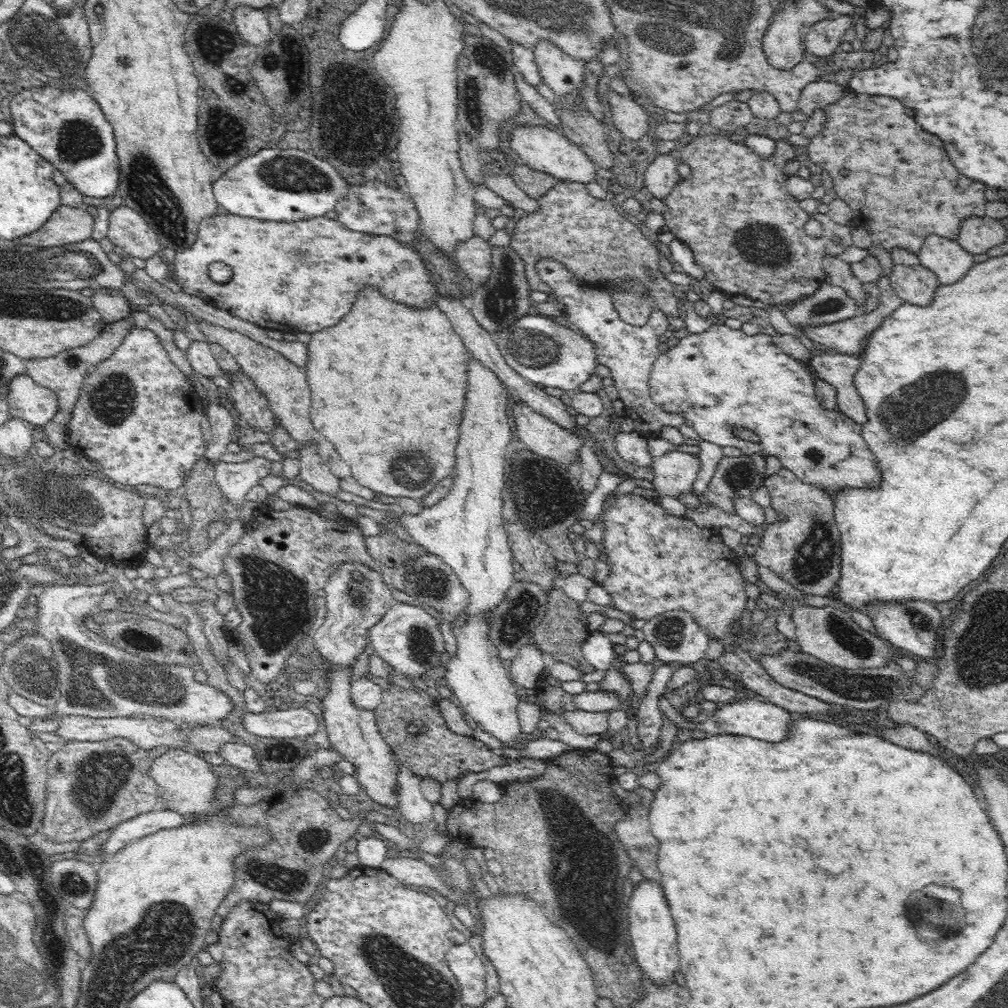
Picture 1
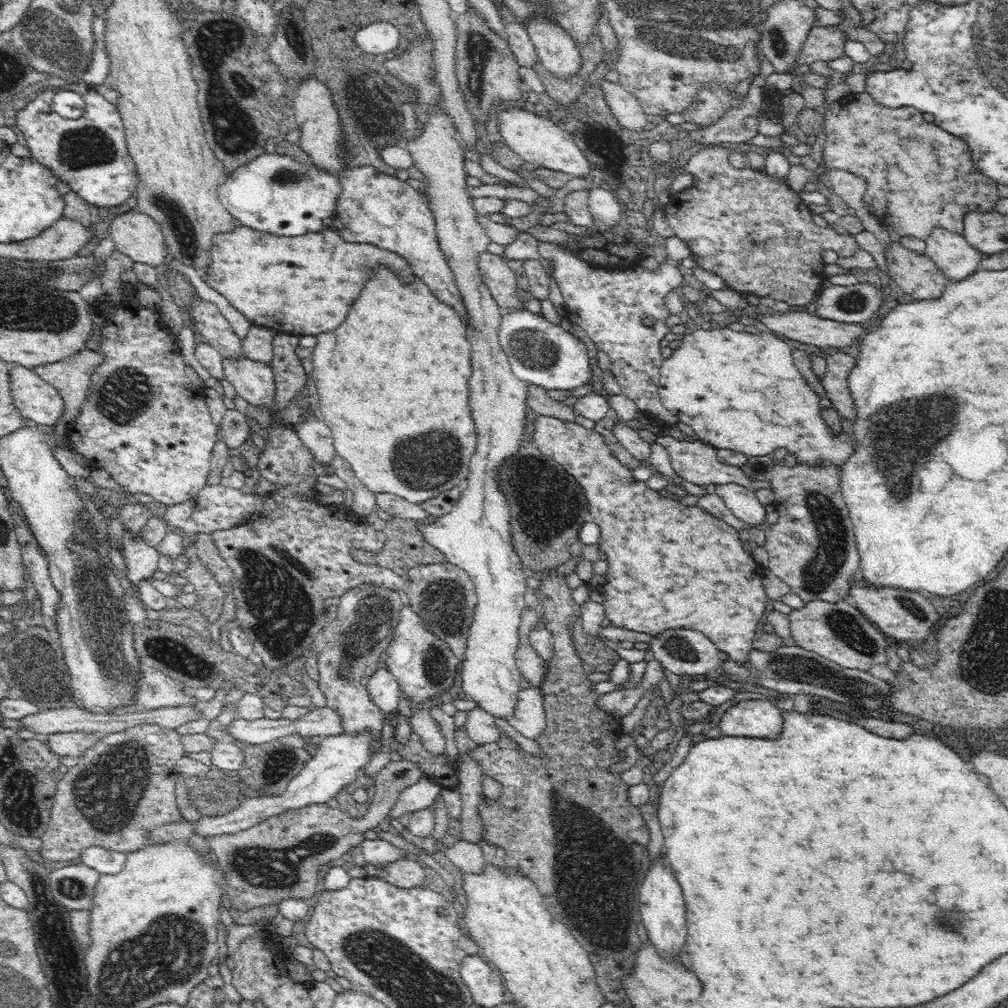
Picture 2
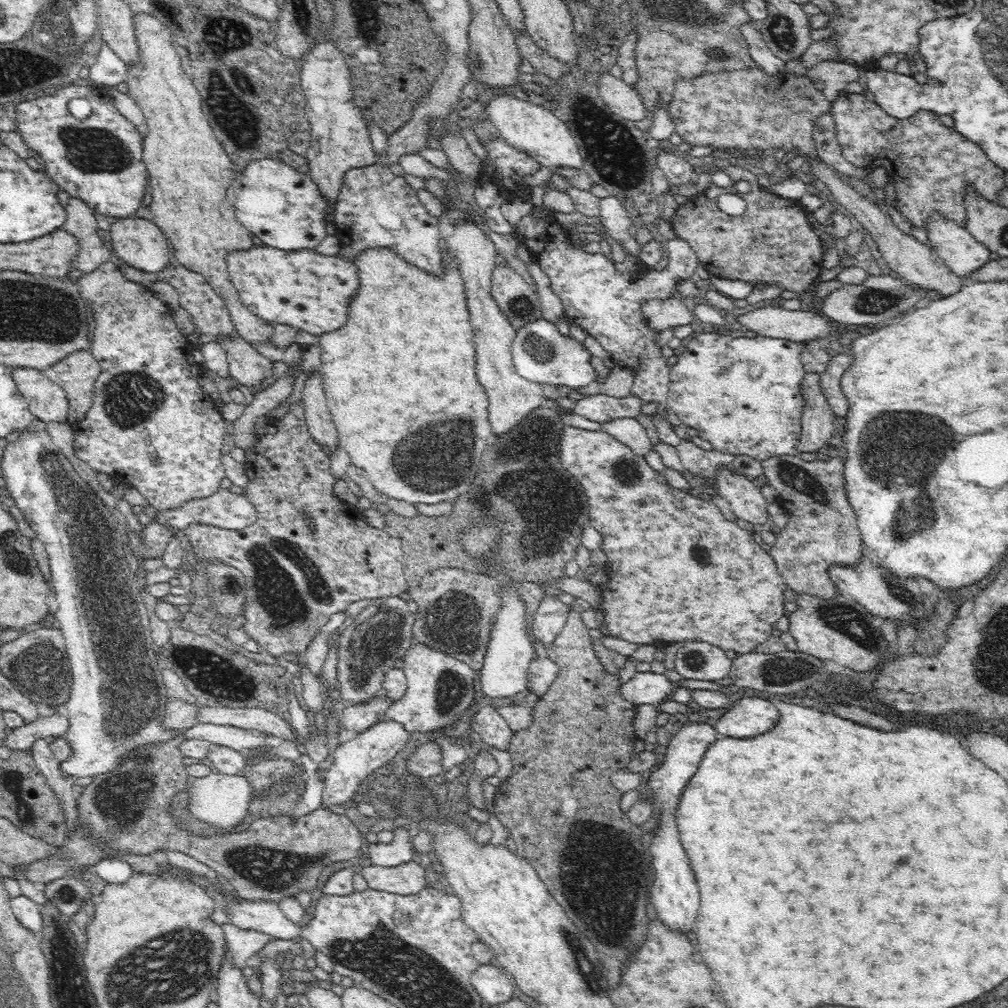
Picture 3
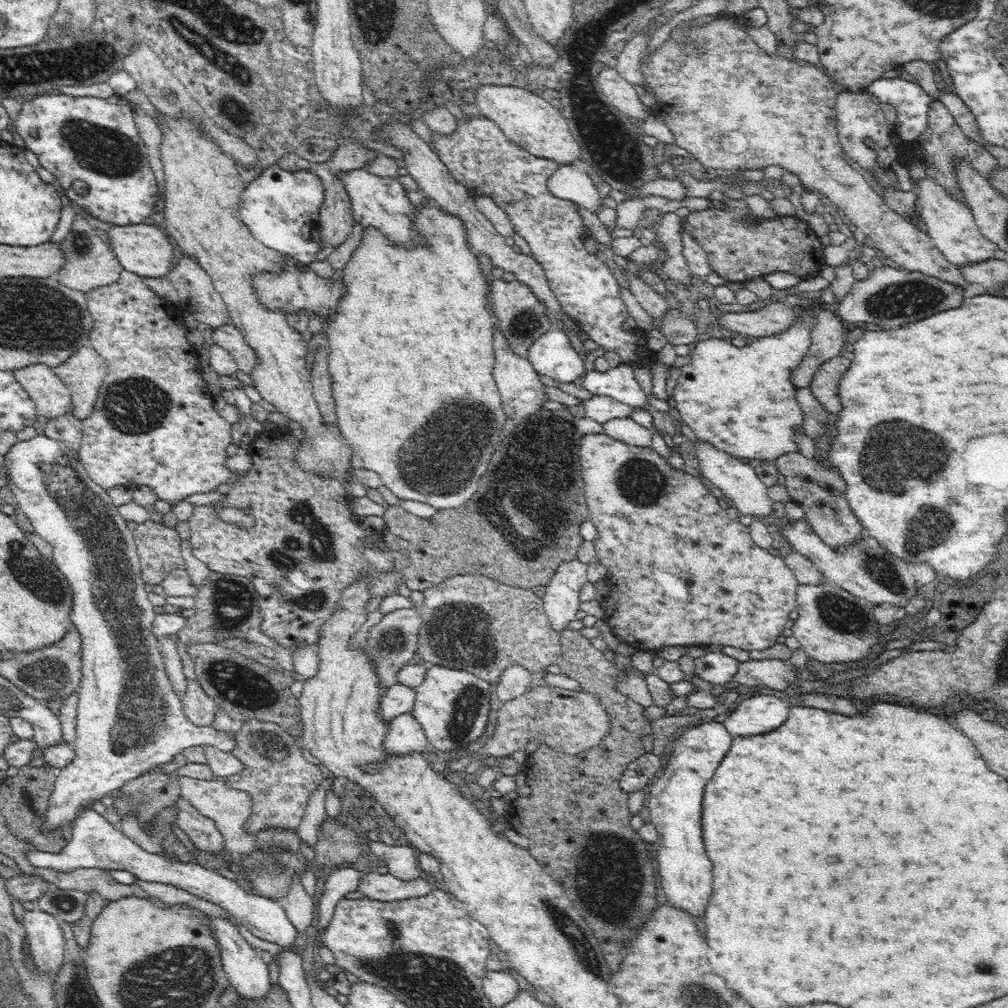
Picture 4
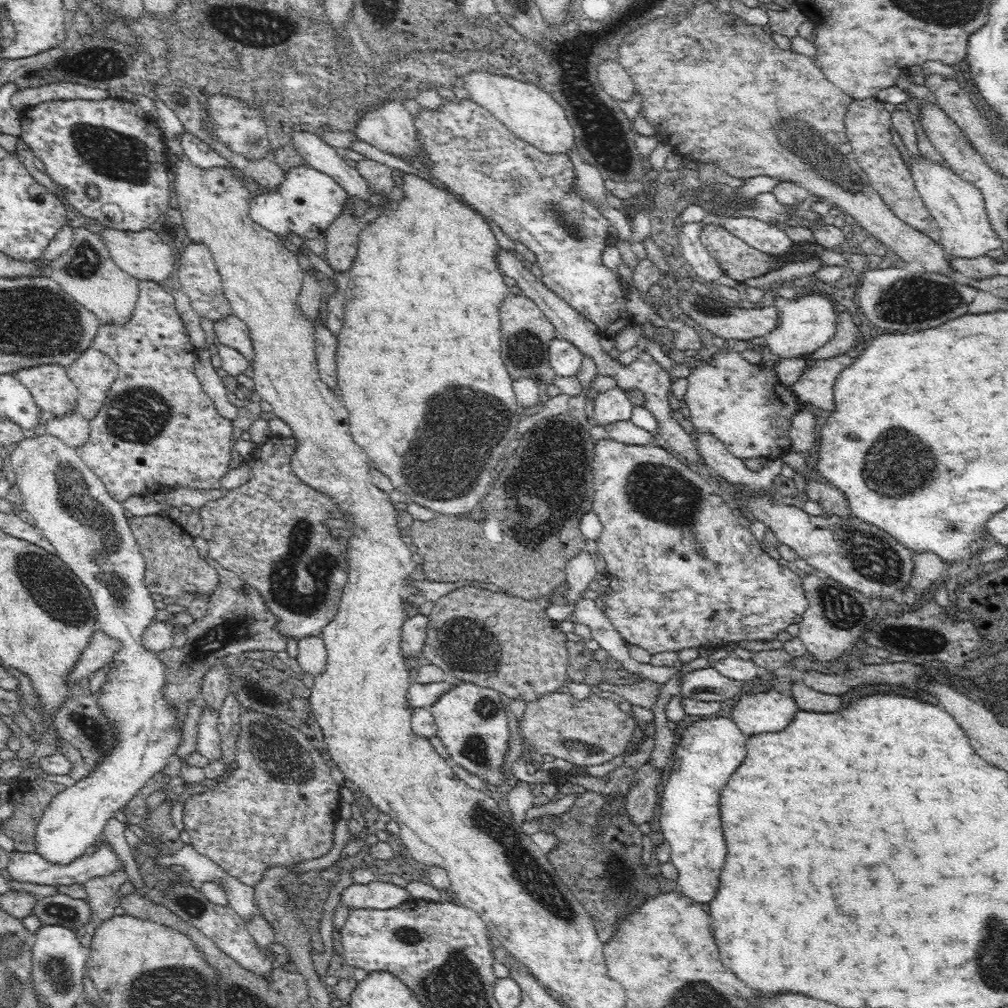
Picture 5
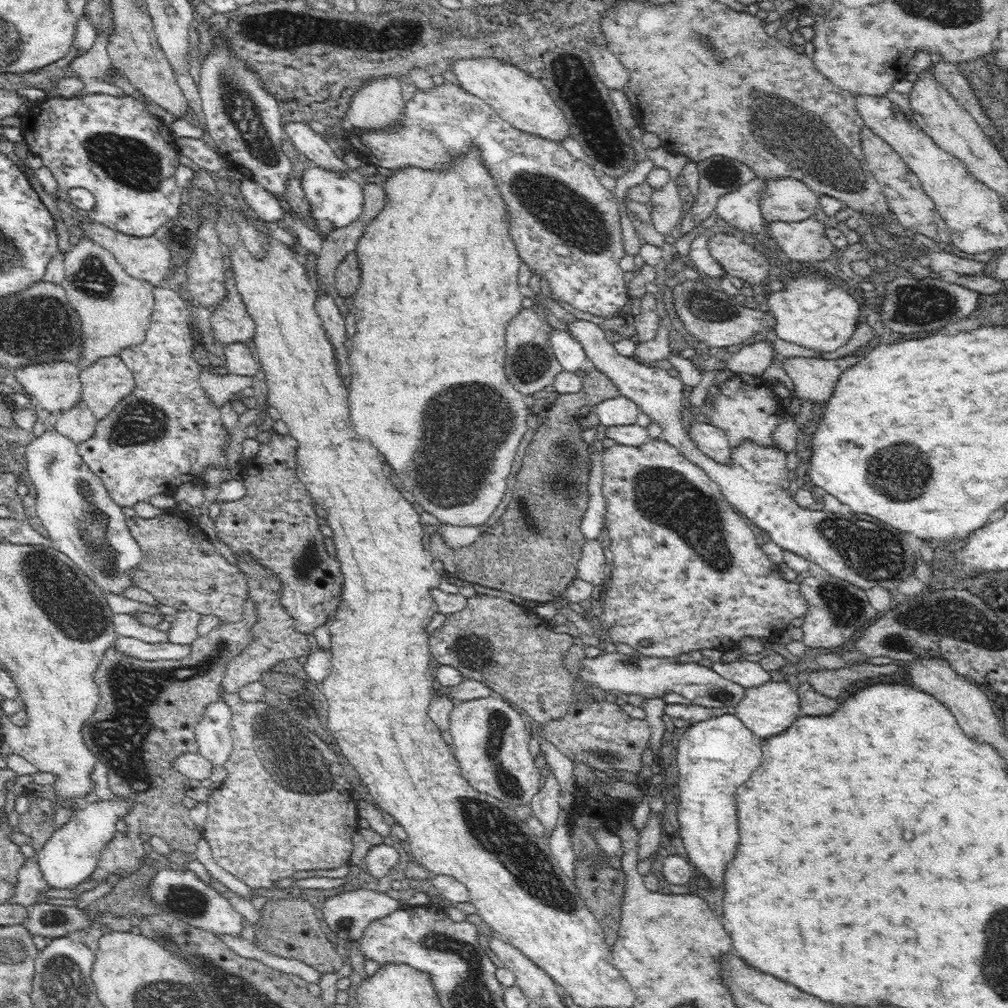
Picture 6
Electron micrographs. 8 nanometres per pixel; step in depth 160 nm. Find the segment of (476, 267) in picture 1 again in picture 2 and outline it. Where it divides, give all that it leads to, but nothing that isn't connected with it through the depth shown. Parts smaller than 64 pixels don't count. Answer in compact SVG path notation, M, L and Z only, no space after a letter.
M494 254L479 256L479 272L483 281L503 312L526 310L518 292L518 277L506 262Z

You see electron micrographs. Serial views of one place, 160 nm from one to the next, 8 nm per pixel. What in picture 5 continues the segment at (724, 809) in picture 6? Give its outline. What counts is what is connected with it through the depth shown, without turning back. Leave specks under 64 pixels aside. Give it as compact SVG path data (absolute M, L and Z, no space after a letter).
M720 715L700 718L682 725L673 748L672 774L660 802L660 828L672 848L672 864L678 868L680 892L692 901L709 903L718 890L726 842L720 820L720 792L746 758L749 735L742 733L732 718Z

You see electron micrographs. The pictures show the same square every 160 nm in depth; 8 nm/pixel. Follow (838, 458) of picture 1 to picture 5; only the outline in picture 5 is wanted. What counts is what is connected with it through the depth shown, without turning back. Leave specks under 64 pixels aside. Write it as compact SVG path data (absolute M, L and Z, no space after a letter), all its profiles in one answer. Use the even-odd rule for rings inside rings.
M821 292L806 293L793 299L776 296L773 306L778 310L778 325L765 336L766 346L780 358L798 358L816 352L832 340L837 331L838 311L834 305L834 299ZM716 352L710 364L702 364L700 368L692 370L687 379L687 391L683 397L686 398L692 424L698 432L712 433L733 456L742 460L756 456L774 460L790 450L791 418L800 410L801 403L791 390L784 388L776 373L769 367L750 366L748 361L744 362L740 356L734 360L734 354L730 352Z

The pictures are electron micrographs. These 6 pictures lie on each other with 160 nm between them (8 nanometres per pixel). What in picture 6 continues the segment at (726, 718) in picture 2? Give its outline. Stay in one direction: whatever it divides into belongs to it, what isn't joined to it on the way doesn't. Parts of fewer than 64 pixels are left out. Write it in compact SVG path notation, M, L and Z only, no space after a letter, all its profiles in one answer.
M773 677L766 684L745 689L744 698L735 706L735 715L756 737L770 738L790 728L796 718L802 715L800 697L790 683Z

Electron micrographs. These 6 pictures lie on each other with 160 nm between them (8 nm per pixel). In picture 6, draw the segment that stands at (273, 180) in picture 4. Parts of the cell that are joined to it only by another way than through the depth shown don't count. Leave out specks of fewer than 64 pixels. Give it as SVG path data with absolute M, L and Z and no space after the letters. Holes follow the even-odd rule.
M309 167L300 178L304 196L310 206L310 216L316 218L318 226L326 230L336 230L356 222L364 212L365 194L362 180L355 173L328 170L322 167ZM244 177L244 180L238 182L238 192L244 204L260 220L276 222L284 216L282 201L254 179Z

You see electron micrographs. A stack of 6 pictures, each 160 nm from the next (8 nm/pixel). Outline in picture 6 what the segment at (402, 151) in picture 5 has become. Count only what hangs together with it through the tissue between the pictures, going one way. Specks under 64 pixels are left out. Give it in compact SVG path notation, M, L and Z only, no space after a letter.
M374 78L354 92L346 117L351 127L392 128L402 122L404 108L400 80Z

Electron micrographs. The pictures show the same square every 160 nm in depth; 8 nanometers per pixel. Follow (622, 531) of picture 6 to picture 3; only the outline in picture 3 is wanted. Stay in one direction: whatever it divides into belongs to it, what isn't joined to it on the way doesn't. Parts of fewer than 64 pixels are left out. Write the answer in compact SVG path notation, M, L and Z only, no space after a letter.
M564 428L564 432L562 432L562 436L560 436L560 462L562 462L562 466L582 484L582 488L584 488L584 493L586 493L586 498L588 499L588 509L589 509L589 525L591 527L594 527L600 535L602 535L602 544L600 548L607 554L608 556L608 562L610 562L610 566L608 566L608 584L603 584L601 586L602 590L602 602L600 608L604 608L604 616L605 616L605 624L609 628L610 635L616 638L620 638L622 640L626 640L628 642L634 642L634 644L660 644L664 645L669 642L684 642L684 641L698 641L698 642L706 642L708 644L717 646L718 648L721 648L722 650L734 650L734 652L738 652L741 654L748 654L748 652L752 652L752 648L756 648L759 644L762 644L766 640L772 636L771 630L773 629L772 626L778 622L778 619L781 619L784 616L784 604L786 603L785 595L788 590L790 590L790 587L786 585L786 582L783 581L782 573L779 572L779 569L775 566L775 560L771 557L771 554L767 551L764 551L760 547L760 545L756 542L754 542L753 536L751 535L751 532L740 528L738 524L735 522L729 522L726 520L726 518L723 516L722 512L720 511L720 508L718 506L714 505L714 503L708 502L705 500L705 498L700 498L699 496L694 496L690 493L688 493L686 490L677 490L674 489L665 478L664 475L660 474L656 470L653 470L650 465L648 465L648 462L645 460L644 455L638 455L634 453L634 451L631 450L631 448L628 448L628 446L625 446L624 444L621 444L618 440L616 440L613 436L610 436L610 434L605 433L604 431L590 431L590 430L583 430L580 428Z

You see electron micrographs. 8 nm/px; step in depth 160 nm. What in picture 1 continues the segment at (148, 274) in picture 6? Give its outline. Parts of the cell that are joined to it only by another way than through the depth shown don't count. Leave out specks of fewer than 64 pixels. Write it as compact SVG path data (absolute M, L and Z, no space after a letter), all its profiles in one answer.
M121 205L111 211L107 237L114 244L114 253L120 258L148 260L162 253L156 231L133 208Z

